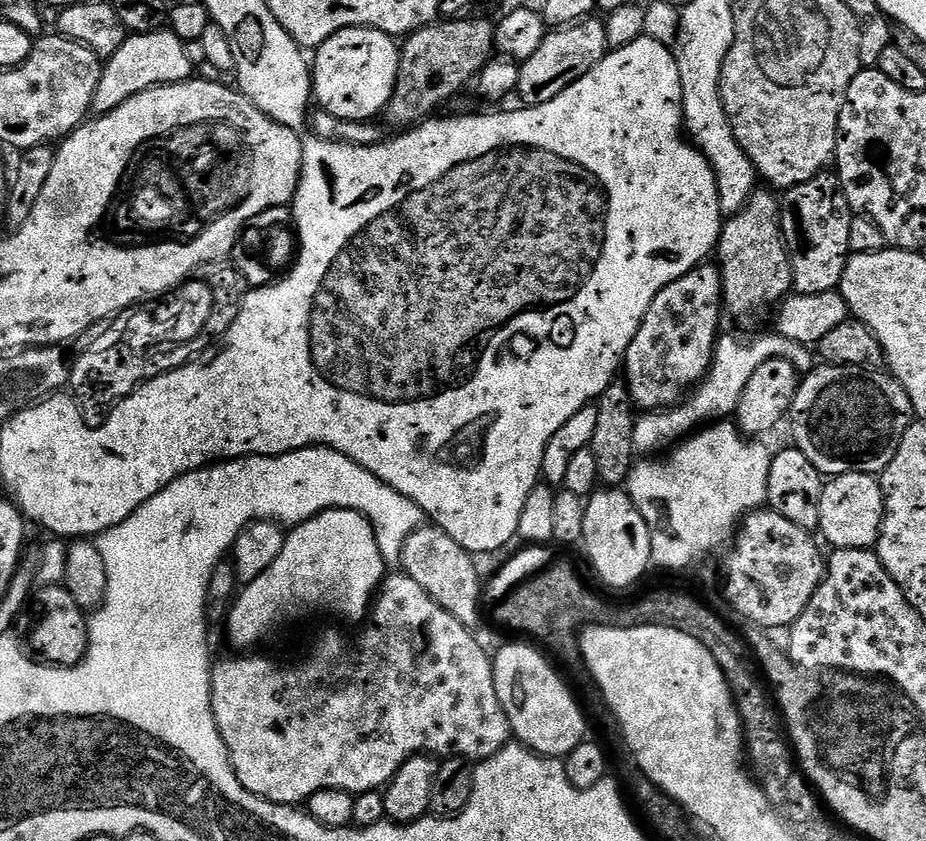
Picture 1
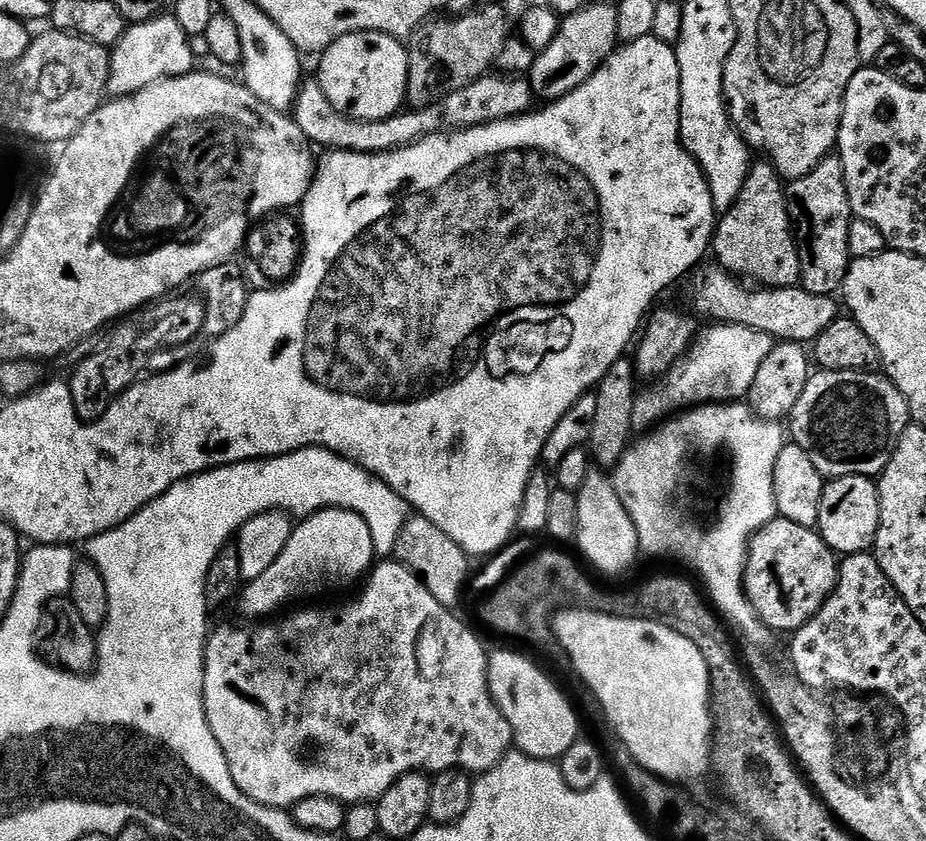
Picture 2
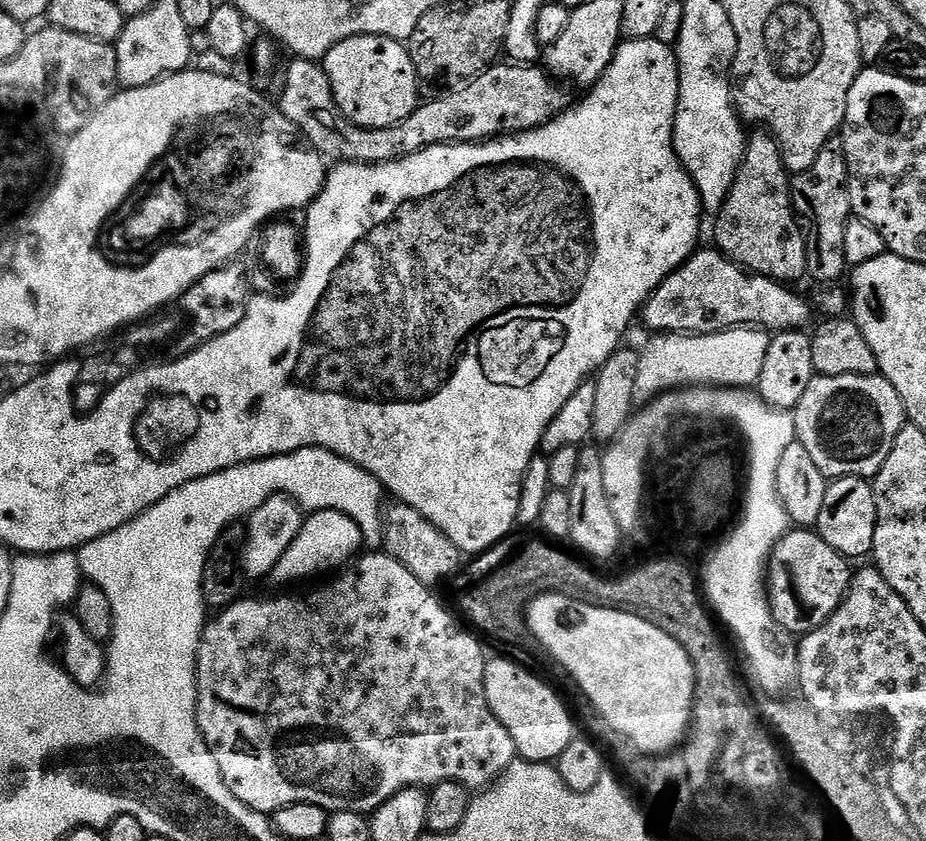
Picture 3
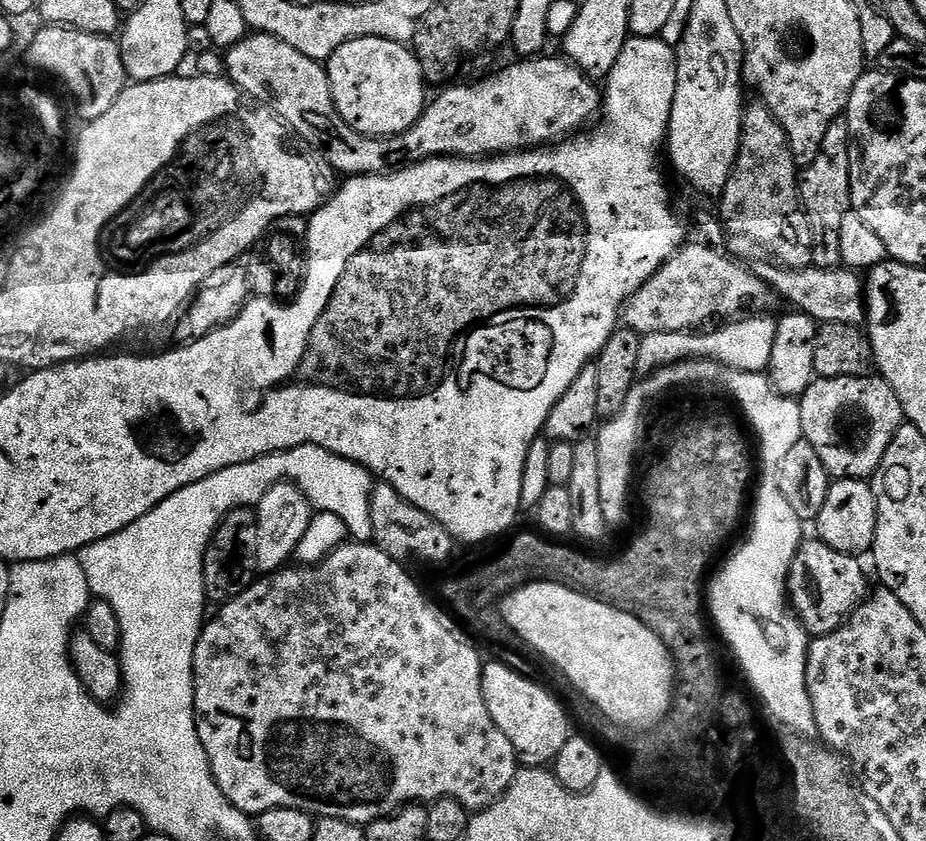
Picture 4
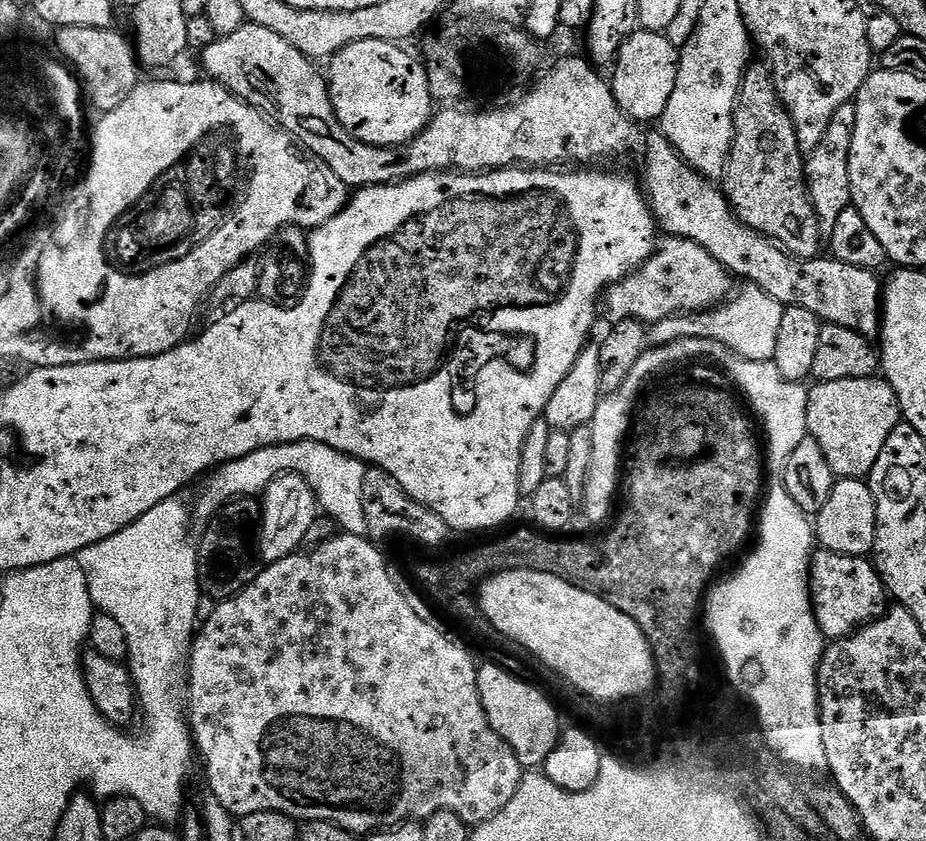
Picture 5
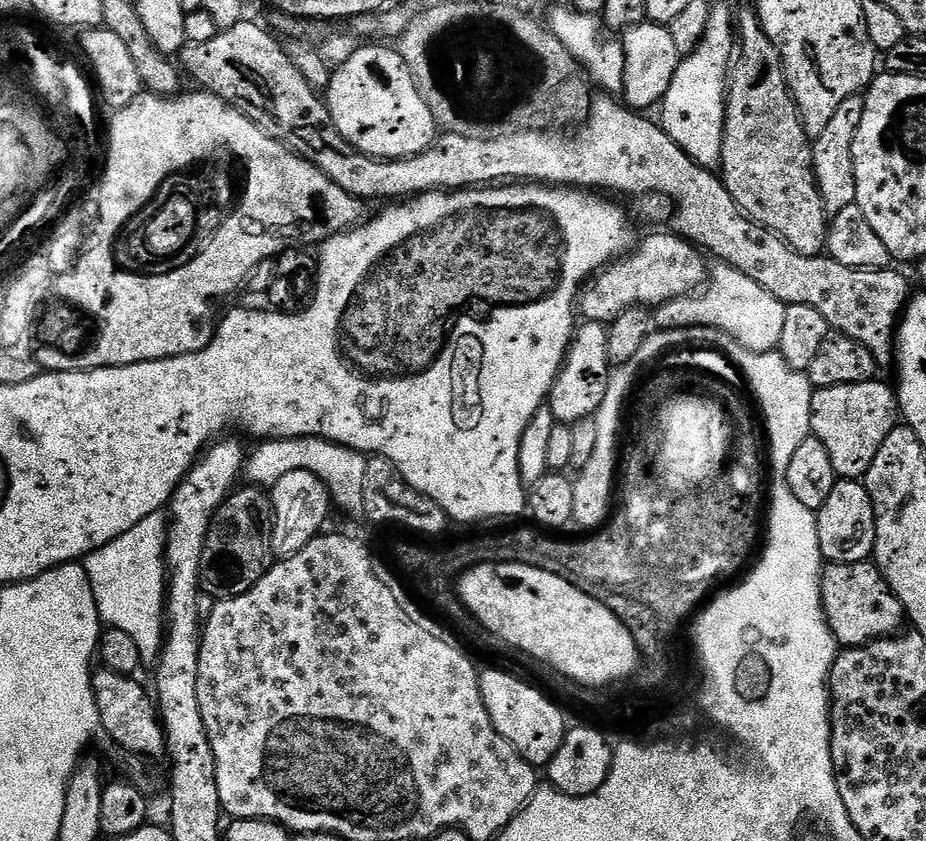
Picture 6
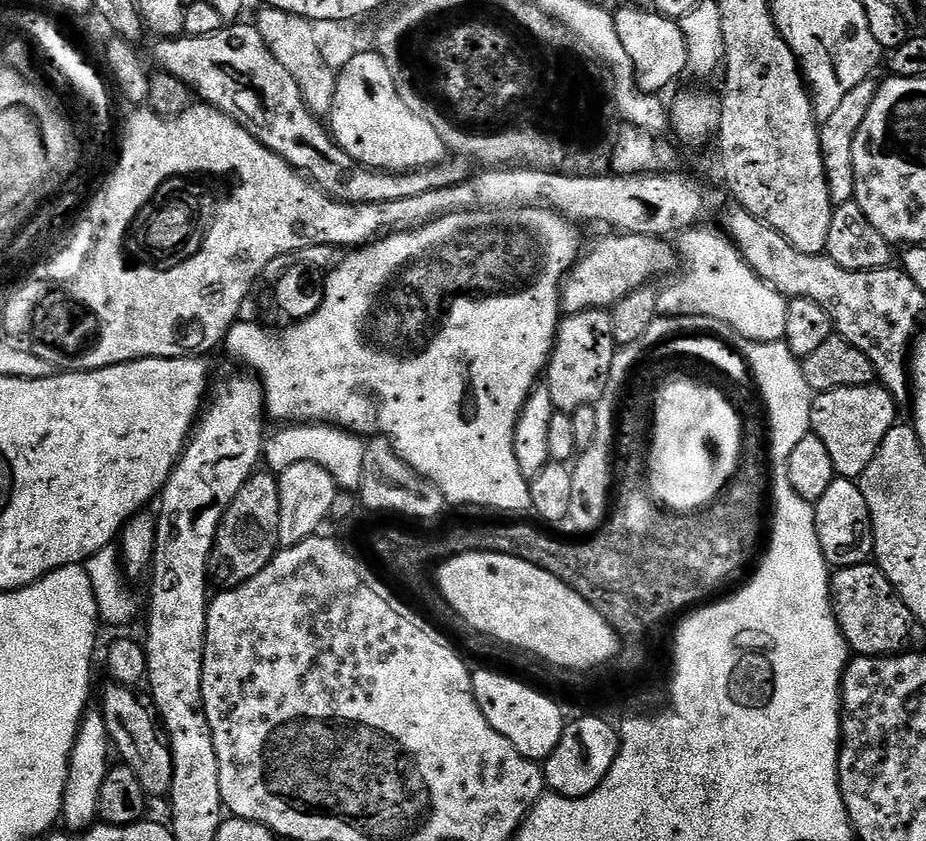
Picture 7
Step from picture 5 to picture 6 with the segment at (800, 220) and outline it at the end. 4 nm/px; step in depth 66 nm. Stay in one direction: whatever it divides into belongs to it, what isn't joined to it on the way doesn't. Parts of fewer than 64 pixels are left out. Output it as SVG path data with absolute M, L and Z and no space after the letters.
M751 7L738 12L738 55L730 68L719 171L726 190L730 190L730 198L738 202L741 210L754 222L769 228L775 236L781 236L795 252L818 256L827 249L830 217L824 210L822 194L818 194L814 178L812 141L808 139L800 111L796 108L796 99L788 88L780 50L773 40L766 38L760 19Z

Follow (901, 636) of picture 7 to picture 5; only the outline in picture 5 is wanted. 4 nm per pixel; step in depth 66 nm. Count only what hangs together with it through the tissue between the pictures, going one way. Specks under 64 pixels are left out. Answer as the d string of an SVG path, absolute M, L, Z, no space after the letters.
M817 551L810 561L810 591L812 593L812 611L825 641L841 640L858 629L865 628L871 620L877 620L890 607L890 597L880 572L868 556L851 556L837 552Z

